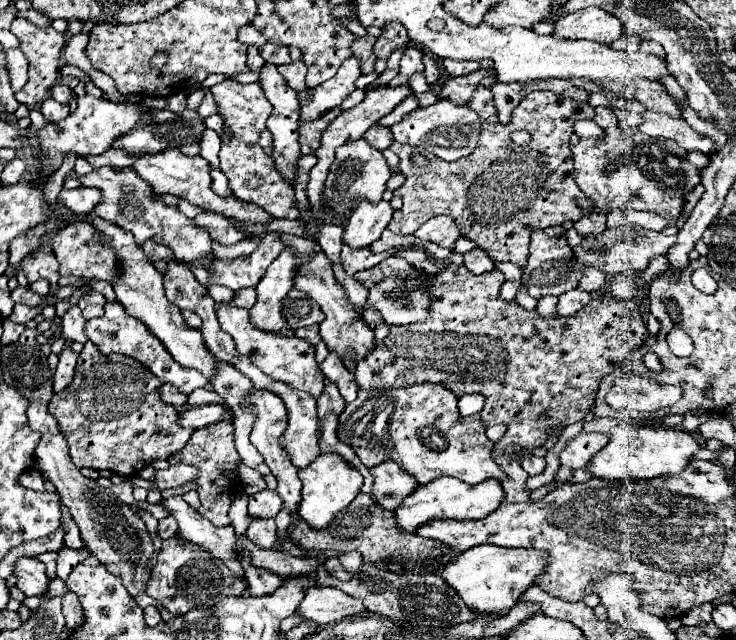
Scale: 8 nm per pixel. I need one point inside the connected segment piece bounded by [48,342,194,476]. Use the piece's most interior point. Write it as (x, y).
(110, 415)

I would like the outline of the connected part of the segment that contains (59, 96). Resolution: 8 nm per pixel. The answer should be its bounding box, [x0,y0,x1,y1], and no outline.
[50,84,74,104]

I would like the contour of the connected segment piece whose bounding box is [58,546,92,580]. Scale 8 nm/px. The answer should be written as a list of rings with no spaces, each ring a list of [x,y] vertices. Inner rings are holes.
[[[86,546],[84,548],[80,548],[80,550],[72,550],[72,548],[62,548],[60,552],[58,552],[58,576],[62,578],[62,580],[66,580],[68,578],[68,574],[82,562],[82,560],[86,560],[86,558],[90,558],[92,554],[86,550]]]

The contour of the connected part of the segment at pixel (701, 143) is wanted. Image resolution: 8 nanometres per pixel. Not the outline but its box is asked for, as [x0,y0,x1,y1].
[638,110,716,154]

